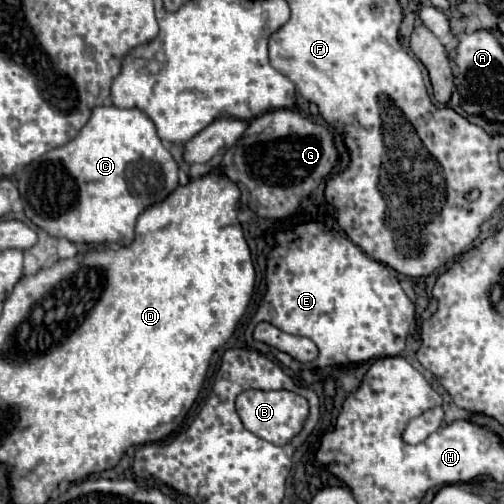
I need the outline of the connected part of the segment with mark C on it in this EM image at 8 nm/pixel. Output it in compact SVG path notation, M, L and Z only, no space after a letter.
M115 105L95 107L87 125L75 141L59 149L51 149L43 157L25 167L17 181L25 215L53 237L65 237L73 243L117 243L129 245L135 237L135 221L147 205L155 205L167 197L177 185L177 163L169 149L157 137L153 121L141 109L119 109Z

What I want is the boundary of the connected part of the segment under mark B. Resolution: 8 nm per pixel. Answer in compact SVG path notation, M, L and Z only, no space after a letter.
M249 389L237 397L237 411L243 421L243 425L255 433L257 437L271 441L275 445L287 445L297 435L309 415L309 403L305 397L293 393L293 391L261 391L261 389Z

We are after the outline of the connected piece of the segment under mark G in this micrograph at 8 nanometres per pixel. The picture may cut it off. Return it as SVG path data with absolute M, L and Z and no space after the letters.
M275 109L251 121L245 135L223 155L221 171L239 185L241 203L249 205L251 211L259 213L259 217L283 219L297 211L301 199L309 197L319 187L319 183L337 167L337 163L339 163L339 151L335 147L335 139L329 129L301 117L291 109Z

